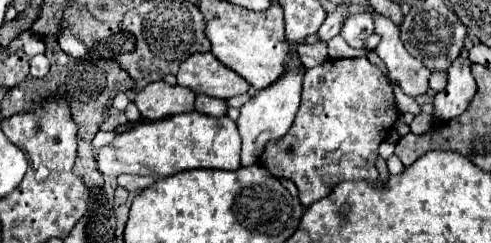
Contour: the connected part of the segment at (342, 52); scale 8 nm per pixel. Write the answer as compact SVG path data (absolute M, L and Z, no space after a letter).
M338 34L338 36L334 36L334 38L330 38L328 40L328 54L330 54L330 58L353 58L353 57L366 57L366 50L352 50L346 42L344 42L344 38Z

